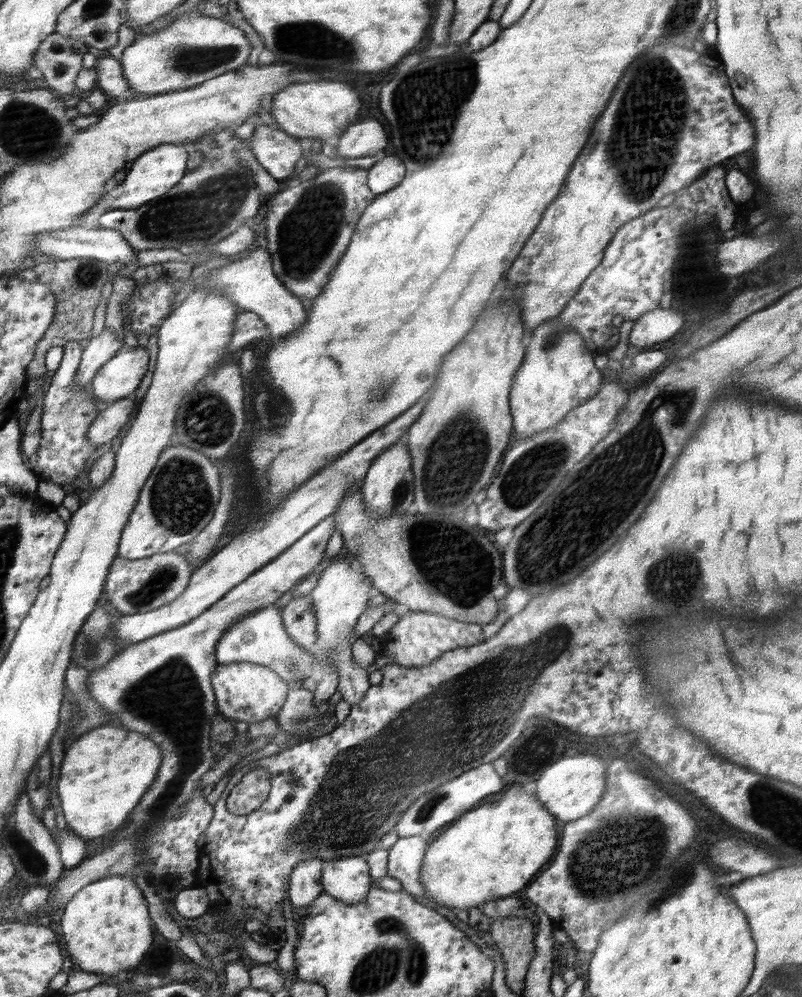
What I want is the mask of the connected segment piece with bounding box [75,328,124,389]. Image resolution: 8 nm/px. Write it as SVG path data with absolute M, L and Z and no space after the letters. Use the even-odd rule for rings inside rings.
M108 328L98 336L90 338L89 342L84 344L78 376L75 378L77 388L89 387L99 369L102 369L120 351L123 343L124 338L120 339L120 336L112 334Z

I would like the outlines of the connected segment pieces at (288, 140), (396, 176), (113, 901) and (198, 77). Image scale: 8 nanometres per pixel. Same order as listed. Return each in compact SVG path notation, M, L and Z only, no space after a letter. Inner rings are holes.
M261 125L249 139L255 159L272 178L282 180L292 174L294 164L302 158L302 146L286 131Z
M396 156L381 158L370 169L367 185L376 195L387 193L399 185L407 173L405 164Z
M110 875L87 884L79 890L72 900L65 906L61 918L61 932L64 934L64 943L75 967L98 976L116 977L118 972L124 970L130 974L130 968L138 966L144 952L152 944L152 922L148 916L146 900L140 892L140 888L134 882L134 877L128 875Z
M200 14L180 15L168 26L139 37L124 50L119 61L131 95L135 92L142 97L186 90L203 84L228 71L242 68L250 54L249 41L244 38L240 28L234 28L218 17Z

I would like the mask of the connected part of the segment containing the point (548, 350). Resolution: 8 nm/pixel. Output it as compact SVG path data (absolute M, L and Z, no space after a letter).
M555 318L544 321L534 331L523 364L511 389L511 413L515 415L518 437L534 436L565 420L577 406L601 390L602 376L594 364L592 351L577 332L570 332Z

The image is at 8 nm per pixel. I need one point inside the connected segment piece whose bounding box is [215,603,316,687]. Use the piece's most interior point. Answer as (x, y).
(261, 637)

